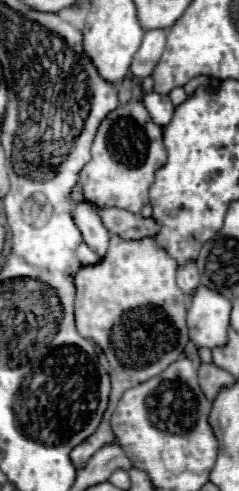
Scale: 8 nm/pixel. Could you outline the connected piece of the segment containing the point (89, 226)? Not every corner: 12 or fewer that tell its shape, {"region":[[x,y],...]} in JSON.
{"region":[[75,206],[75,224],[85,244],[99,256],[107,254],[111,234],[103,228],[97,208]]}

